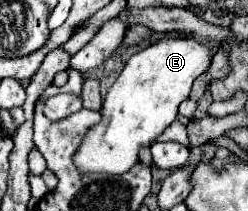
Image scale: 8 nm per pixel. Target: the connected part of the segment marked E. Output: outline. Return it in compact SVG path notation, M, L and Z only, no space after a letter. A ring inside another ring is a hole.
M165 37L131 55L121 75L107 91L99 111L101 121L87 131L73 155L77 171L109 175L127 173L139 163L139 151L151 147L177 119L177 107L189 97L193 81L207 71L209 63L209 43L193 37Z

